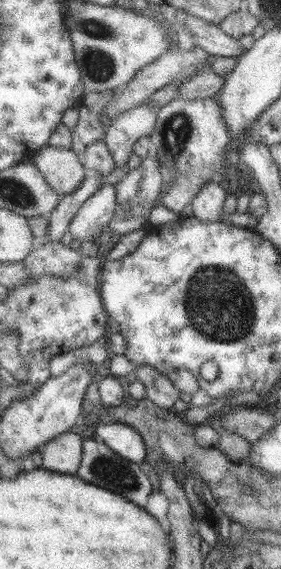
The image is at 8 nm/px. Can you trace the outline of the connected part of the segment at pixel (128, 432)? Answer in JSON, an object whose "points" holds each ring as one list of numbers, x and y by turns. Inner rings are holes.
{"points":[[120,422,100,423,95,426,95,432,122,457,136,463,146,460,146,447,138,429]]}

